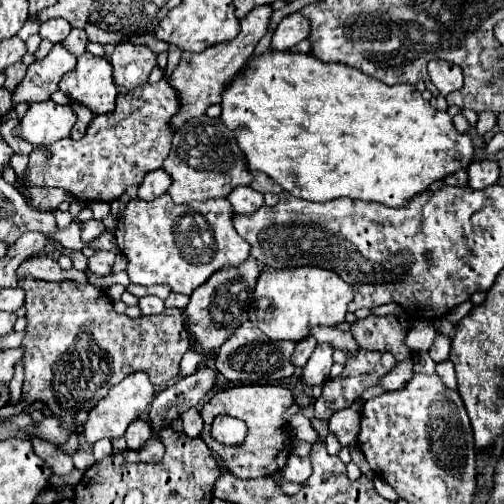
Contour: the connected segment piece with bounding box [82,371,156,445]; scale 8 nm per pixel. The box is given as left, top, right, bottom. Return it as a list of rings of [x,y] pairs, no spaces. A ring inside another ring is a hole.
[[[136,371],[136,373],[128,375],[122,383],[114,385],[114,387],[108,391],[108,395],[106,395],[102,401],[98,401],[98,405],[90,411],[88,421],[84,423],[84,433],[82,433],[84,439],[92,445],[92,443],[96,443],[98,439],[122,437],[122,435],[126,433],[128,425],[130,425],[132,421],[136,421],[136,419],[144,413],[144,409],[152,403],[154,393],[156,393],[156,389],[154,389],[154,385],[150,383],[150,377],[148,377],[146,373]]]

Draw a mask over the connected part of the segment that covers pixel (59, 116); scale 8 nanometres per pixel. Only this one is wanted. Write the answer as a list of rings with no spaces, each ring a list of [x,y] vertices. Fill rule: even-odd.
[[[54,101],[34,103],[22,119],[22,139],[34,145],[52,145],[64,137],[76,123],[76,113],[72,105],[58,105]]]

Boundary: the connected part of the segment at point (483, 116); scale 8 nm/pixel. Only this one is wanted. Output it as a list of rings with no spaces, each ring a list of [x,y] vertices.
[[[490,111],[479,113],[479,119],[475,125],[475,130],[479,135],[485,135],[491,131],[497,123],[497,117]]]

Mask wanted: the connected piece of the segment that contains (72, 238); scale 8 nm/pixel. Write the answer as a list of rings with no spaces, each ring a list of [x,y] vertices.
[[[70,223],[70,227],[68,229],[64,229],[64,231],[58,231],[58,241],[64,245],[64,247],[68,247],[68,249],[84,249],[86,247],[86,243],[80,239],[80,227],[78,227],[78,223]]]

